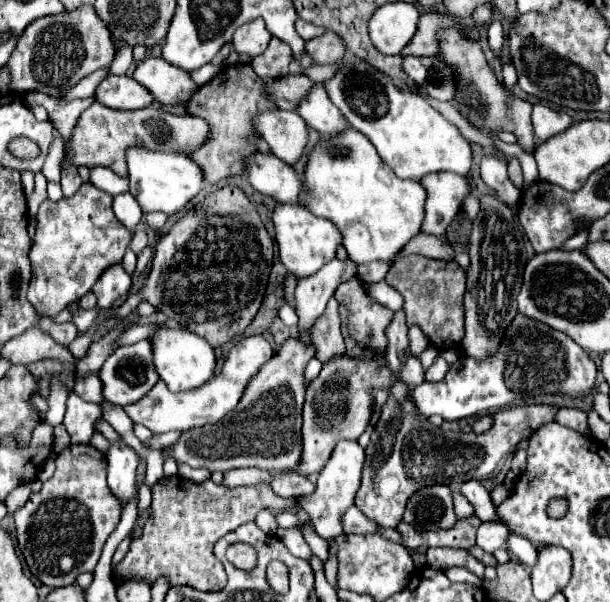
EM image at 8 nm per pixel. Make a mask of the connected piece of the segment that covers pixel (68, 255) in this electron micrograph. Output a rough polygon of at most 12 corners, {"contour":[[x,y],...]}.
{"contour":[[111,194],[45,200],[27,294],[57,316],[123,260]]}

